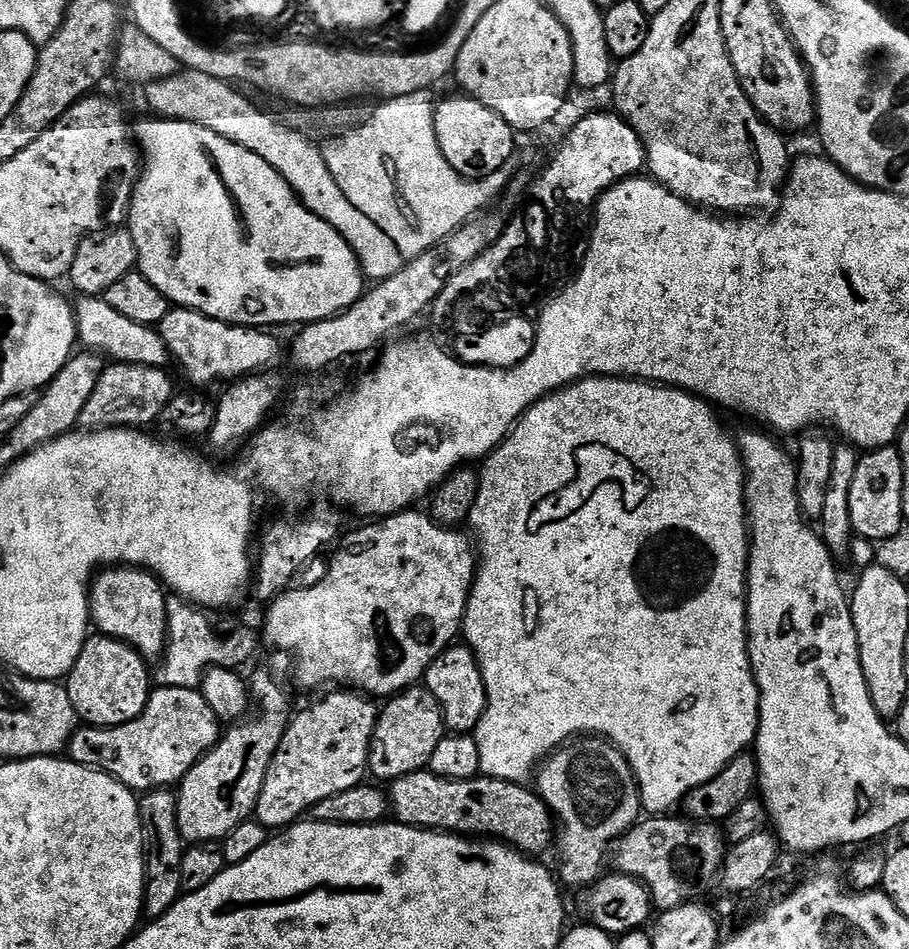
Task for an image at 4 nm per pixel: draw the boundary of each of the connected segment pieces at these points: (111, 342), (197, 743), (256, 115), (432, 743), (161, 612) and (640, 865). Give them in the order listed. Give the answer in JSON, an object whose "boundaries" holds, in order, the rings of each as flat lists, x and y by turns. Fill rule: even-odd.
{"boundaries":[[[85,296,77,301,74,304,76,334,79,343,87,351,118,364,137,364,163,369,169,367,168,347,155,327,147,328,138,322,130,322,130,318,125,318,123,314,118,314,118,310,106,306,106,302,98,296]],[[160,686,149,695,142,714,138,714,138,718,130,722,120,724,116,728,77,727,67,746,66,756,76,764,86,764,90,768,96,768,114,777,115,780,122,781,133,792,143,794,152,791,153,788,179,785,185,774,219,742,221,735,221,721,216,719,214,710,210,710,210,702,206,702,203,691,195,688]],[[179,70,170,77,156,80,143,89,144,100,153,108,155,115,170,120,189,120,198,126,206,126,206,130,214,130,214,134,222,134,230,142,258,154,262,162,270,162,282,178,296,192,297,198,315,214,322,218,354,250,360,268,369,281,379,282,386,278,394,278,398,270,406,262,398,246,346,194,342,194,338,182,334,182,334,174,330,174,330,166,326,166,326,158,316,144,301,132,290,130,277,124,276,120,263,110,254,110,251,99,240,92,235,92,231,83,214,78,210,74,202,74,198,70,185,73]],[[423,686,405,688,379,709,374,738,370,742,368,772,376,775,377,781,391,782,411,772,427,769,430,754,434,754,438,742,446,735,444,715,438,706,438,698]],[[109,566,90,585,90,620,95,631,128,644,145,661,159,661,167,646,166,589,157,577,142,568]],[[660,814,655,818,641,819,614,848,615,871,625,872,627,876,641,880,652,895,653,905,660,912,674,910,678,906,689,903,693,899,692,892,706,887,715,876,717,879,721,875,726,859,726,837,719,823,687,818,671,820,672,818,671,815]]]}

